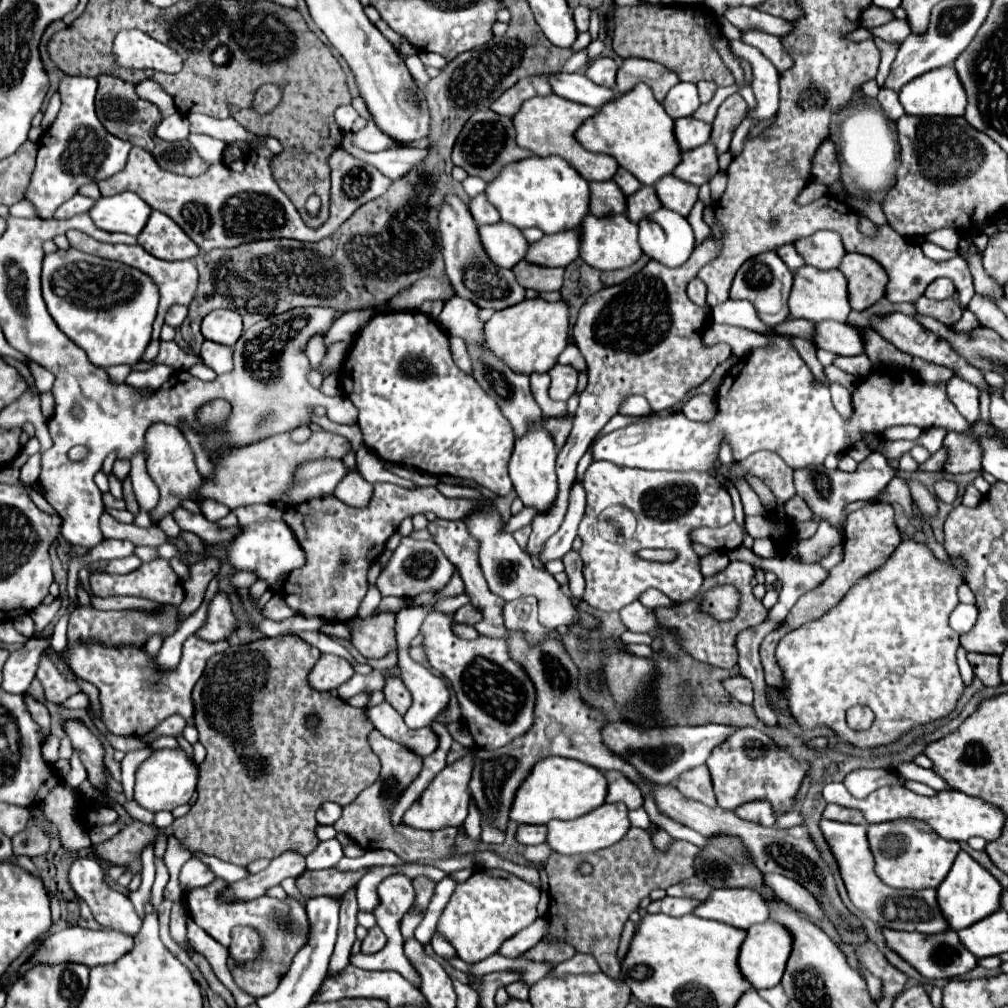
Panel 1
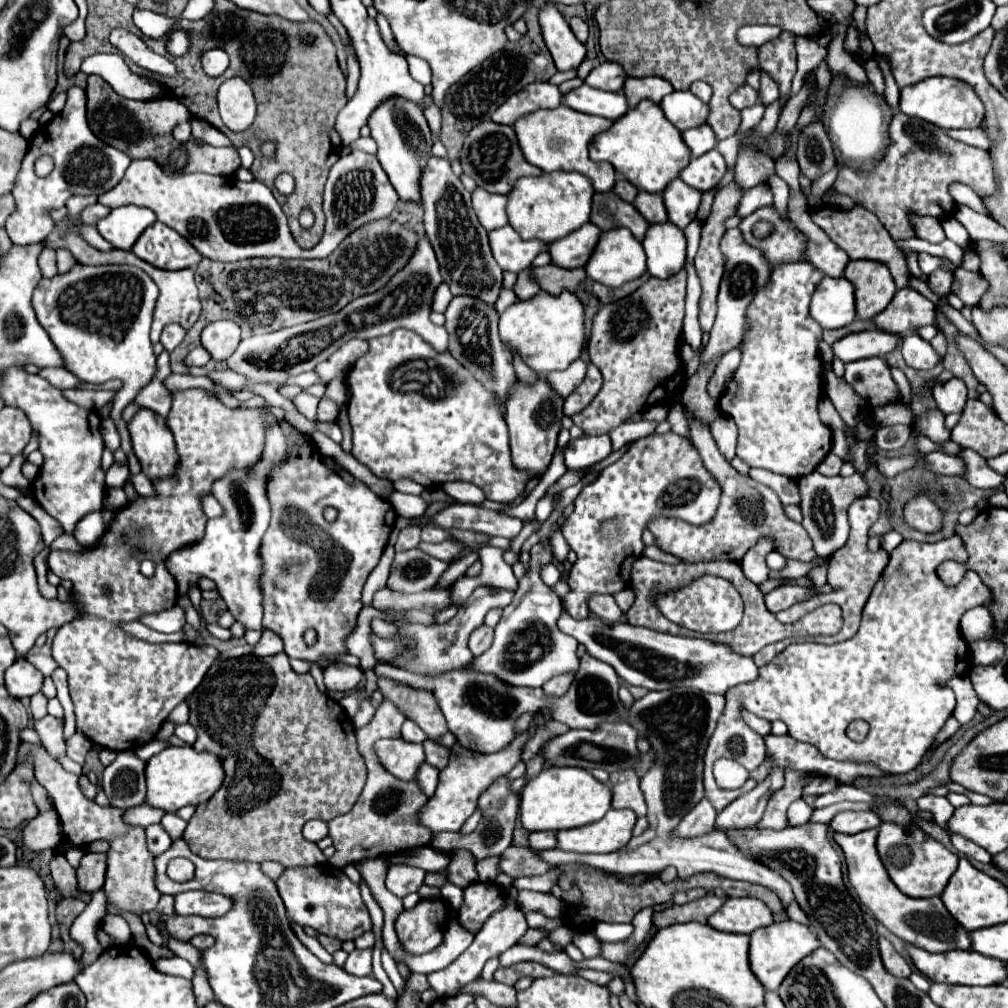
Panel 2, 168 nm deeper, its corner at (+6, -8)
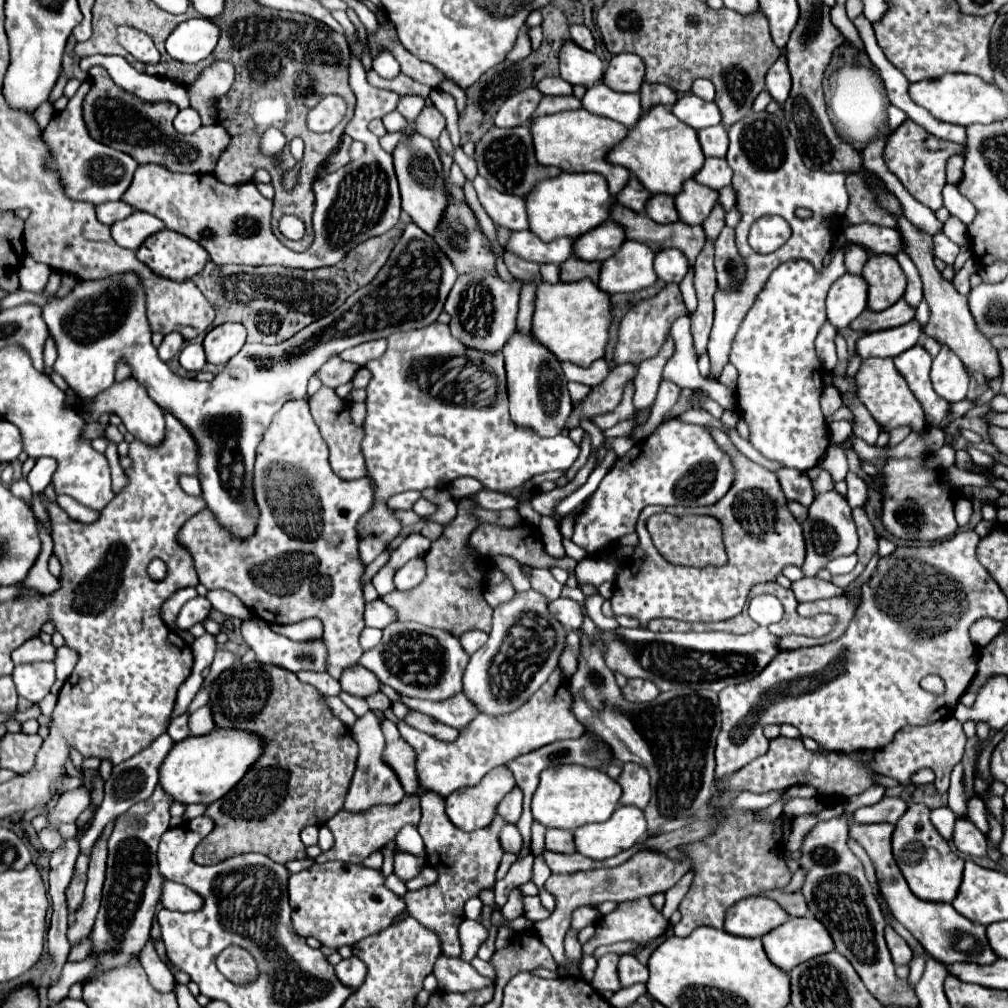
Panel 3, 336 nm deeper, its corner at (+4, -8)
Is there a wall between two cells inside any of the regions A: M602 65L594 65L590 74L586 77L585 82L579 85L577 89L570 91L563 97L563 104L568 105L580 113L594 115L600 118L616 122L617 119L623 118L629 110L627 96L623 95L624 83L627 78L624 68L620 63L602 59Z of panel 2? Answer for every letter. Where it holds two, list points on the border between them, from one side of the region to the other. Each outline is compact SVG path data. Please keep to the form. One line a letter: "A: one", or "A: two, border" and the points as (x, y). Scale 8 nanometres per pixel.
A: two, border (585, 82), (603, 90), (622, 92)

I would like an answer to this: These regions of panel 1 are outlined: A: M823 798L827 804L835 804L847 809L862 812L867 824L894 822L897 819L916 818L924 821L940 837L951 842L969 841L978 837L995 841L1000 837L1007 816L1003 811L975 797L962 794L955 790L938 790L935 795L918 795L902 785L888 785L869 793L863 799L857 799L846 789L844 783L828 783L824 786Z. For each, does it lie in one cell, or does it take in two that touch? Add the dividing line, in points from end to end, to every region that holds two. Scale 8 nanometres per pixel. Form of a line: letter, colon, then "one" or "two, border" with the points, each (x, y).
A: one

